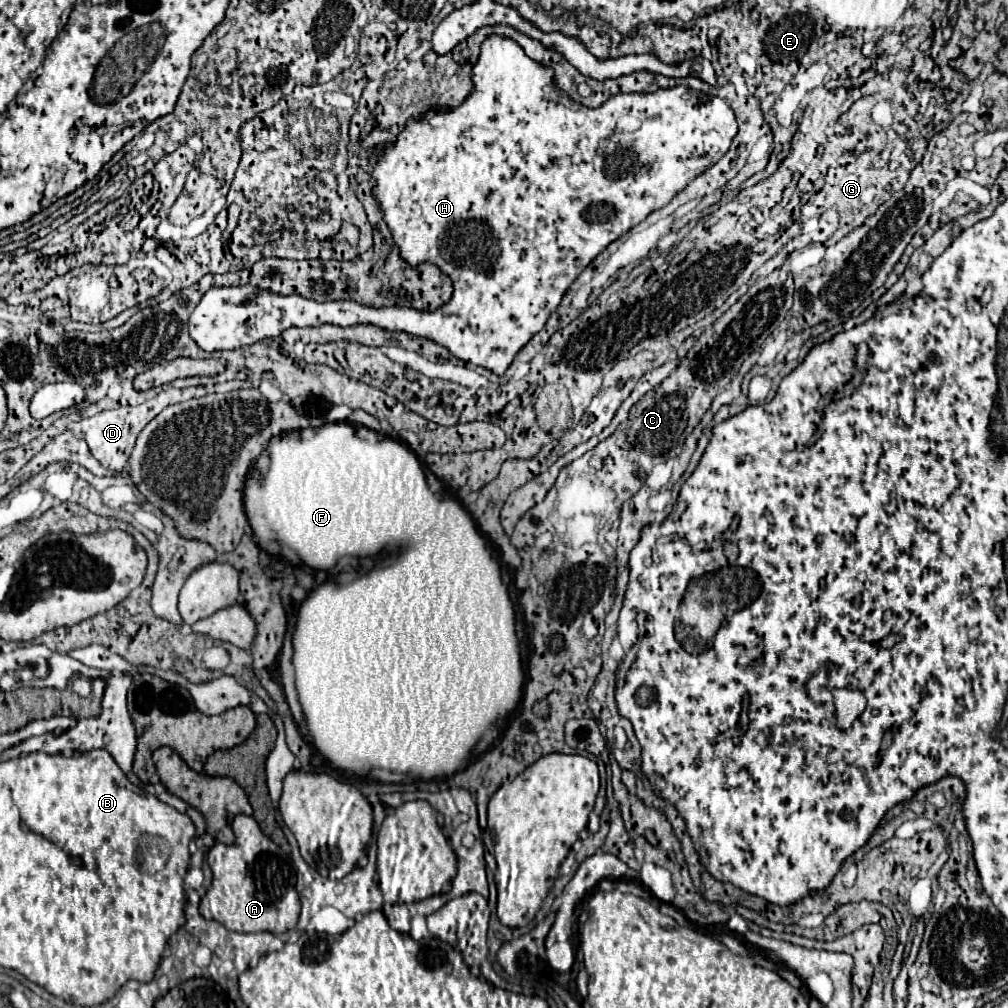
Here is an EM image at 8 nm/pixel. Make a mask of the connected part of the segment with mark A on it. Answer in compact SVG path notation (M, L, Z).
M239 814L233 820L233 832L235 832L235 844L227 846L217 843L213 848L209 848L207 862L213 870L213 884L202 897L199 910L205 919L217 920L221 922L227 930L233 932L273 932L281 934L297 926L299 912L301 912L301 902L299 894L295 890L295 864L287 854L281 852L281 848L271 842L259 828L253 816Z

